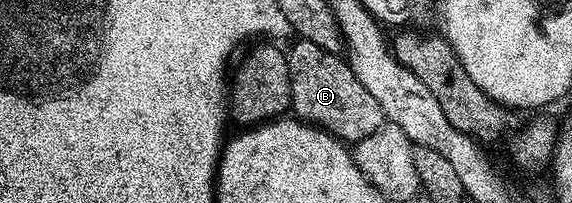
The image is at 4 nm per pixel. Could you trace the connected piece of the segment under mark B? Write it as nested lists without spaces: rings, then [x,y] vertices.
[[[295,41],[294,47],[289,47],[288,57],[290,59],[290,104],[293,117],[309,122],[312,126],[317,126],[319,130],[327,130],[334,138],[341,138],[347,144],[353,144],[364,140],[364,136],[372,136],[376,128],[380,128],[386,122],[384,112],[380,104],[356,80],[352,72],[349,61],[345,57],[328,52],[324,48],[319,48],[317,44],[311,42]]]

